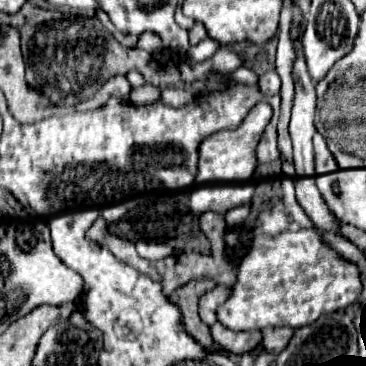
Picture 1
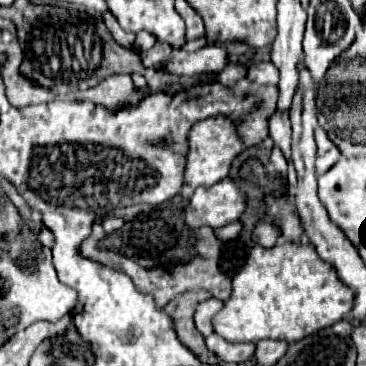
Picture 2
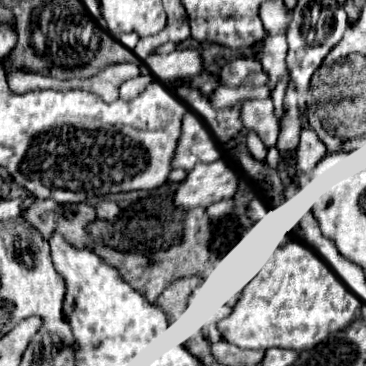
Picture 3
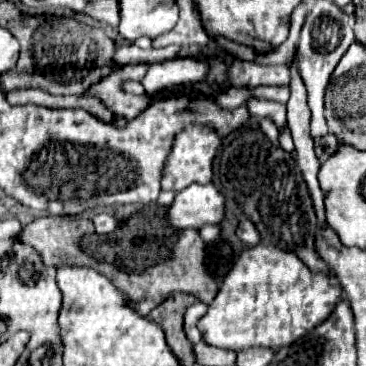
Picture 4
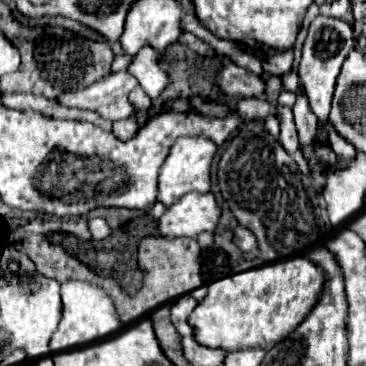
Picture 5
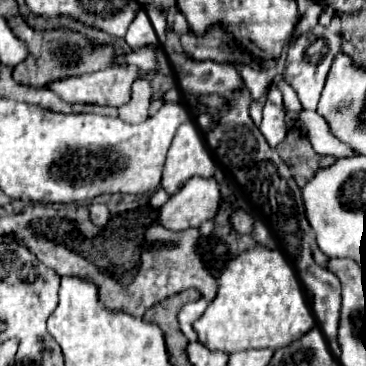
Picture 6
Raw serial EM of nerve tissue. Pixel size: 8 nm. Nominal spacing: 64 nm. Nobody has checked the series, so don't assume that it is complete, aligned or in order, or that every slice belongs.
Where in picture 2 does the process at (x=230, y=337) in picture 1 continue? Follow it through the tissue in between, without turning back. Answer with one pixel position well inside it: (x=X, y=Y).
(x=238, y=353)

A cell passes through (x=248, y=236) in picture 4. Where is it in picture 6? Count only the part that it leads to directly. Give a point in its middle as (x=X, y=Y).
(x=241, y=221)

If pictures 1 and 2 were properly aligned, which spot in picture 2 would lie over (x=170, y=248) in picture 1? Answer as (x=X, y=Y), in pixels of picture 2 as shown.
(x=171, y=259)

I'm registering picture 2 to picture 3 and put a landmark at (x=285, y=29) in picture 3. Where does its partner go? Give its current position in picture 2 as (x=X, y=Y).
(x=299, y=34)

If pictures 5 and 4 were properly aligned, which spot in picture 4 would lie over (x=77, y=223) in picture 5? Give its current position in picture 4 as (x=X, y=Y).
(x=75, y=219)

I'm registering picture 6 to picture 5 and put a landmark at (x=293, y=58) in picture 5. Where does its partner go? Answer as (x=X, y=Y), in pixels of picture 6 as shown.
(x=280, y=59)

